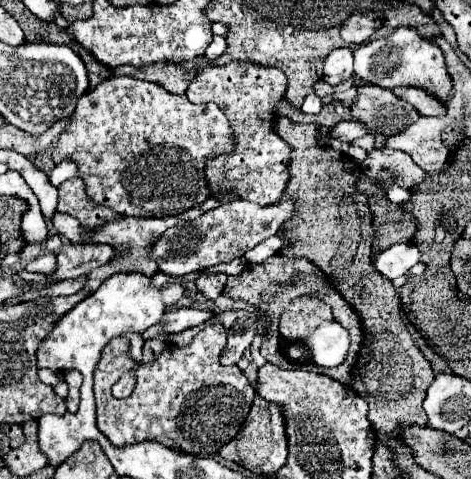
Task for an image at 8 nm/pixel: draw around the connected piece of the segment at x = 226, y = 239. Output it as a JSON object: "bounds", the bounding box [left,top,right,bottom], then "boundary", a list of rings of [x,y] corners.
{"bounds":[149,198,295,280],"boundary":[[[289,198],[271,206],[257,206],[247,200],[235,200],[215,210],[205,212],[195,220],[185,220],[169,230],[165,230],[149,248],[149,258],[157,264],[159,272],[179,280],[191,272],[205,270],[209,266],[231,262],[243,256],[247,250],[257,246],[261,240],[277,234],[283,222],[287,222],[295,212],[295,200]]]}

